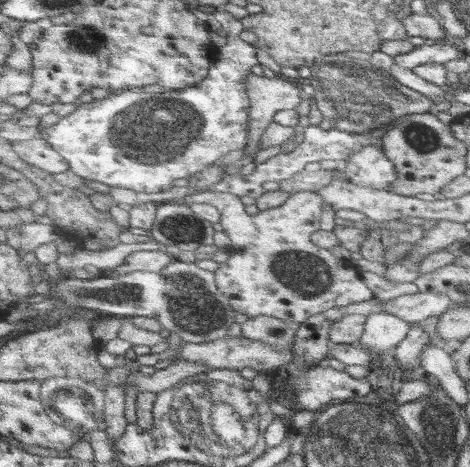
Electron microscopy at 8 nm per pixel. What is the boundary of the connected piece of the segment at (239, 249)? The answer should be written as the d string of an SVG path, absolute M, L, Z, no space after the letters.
M199 192L187 196L185 204L192 206L194 203L217 207L223 216L221 225L224 232L233 241L233 256L220 265L216 271L216 279L218 287L230 298L237 313L247 314L250 318L269 316L302 325L323 312L351 305L358 306L377 297L364 279L363 272L355 267L353 261L334 256L330 250L312 242L313 234L321 230L325 205L321 192L297 192L282 208L261 211L256 216L249 216L249 212L245 210L246 200L229 192Z

